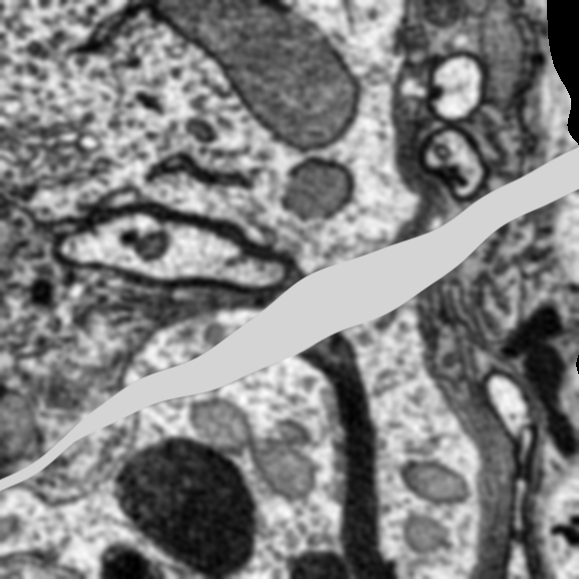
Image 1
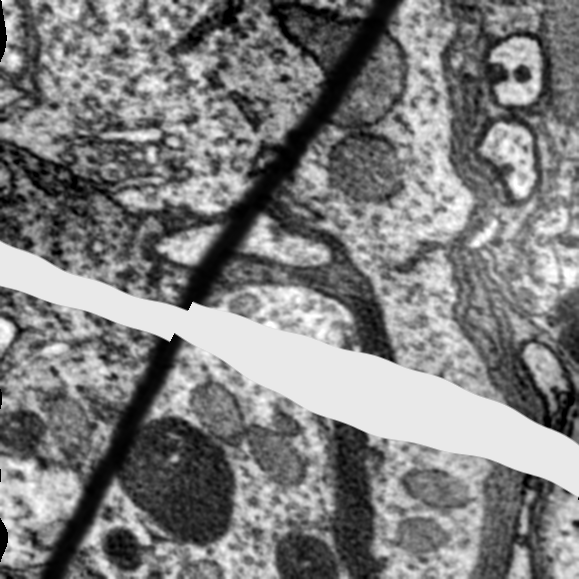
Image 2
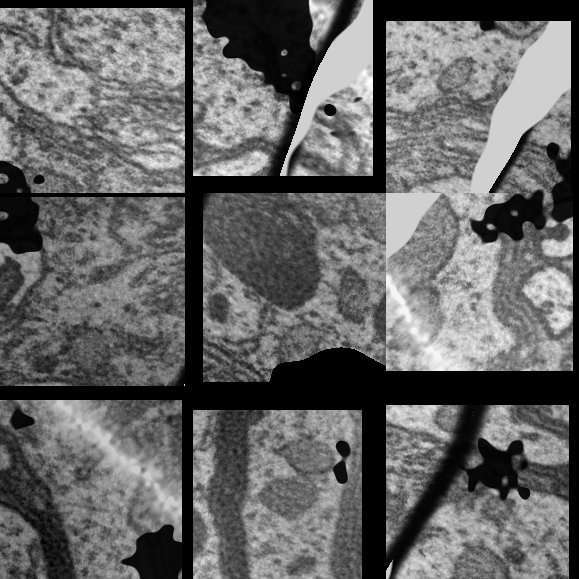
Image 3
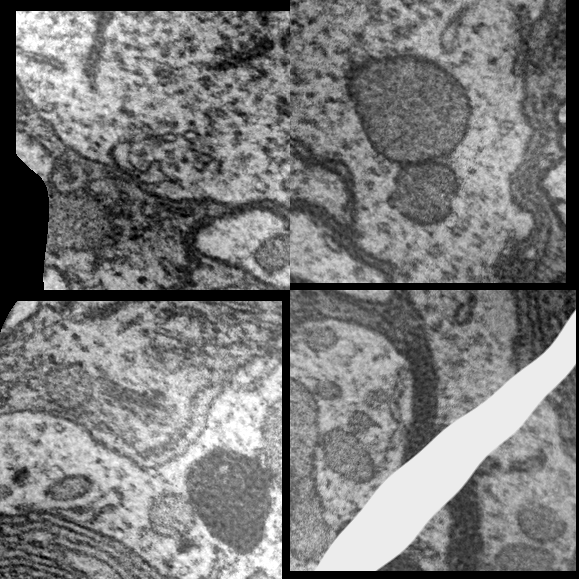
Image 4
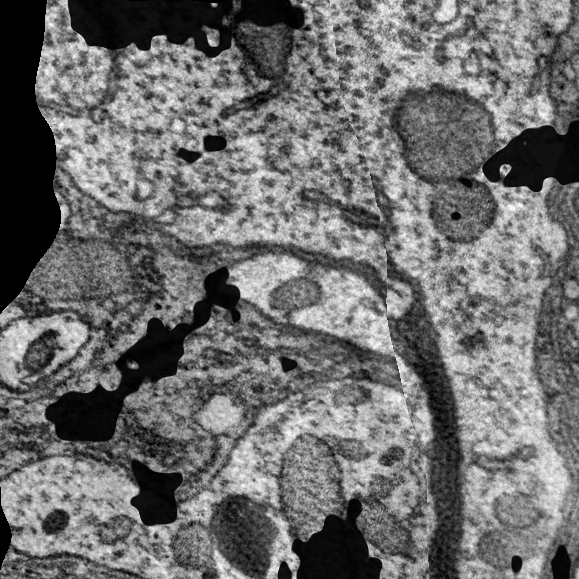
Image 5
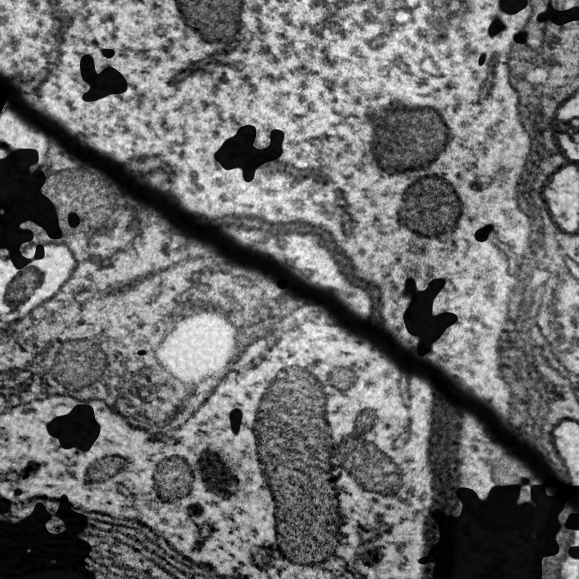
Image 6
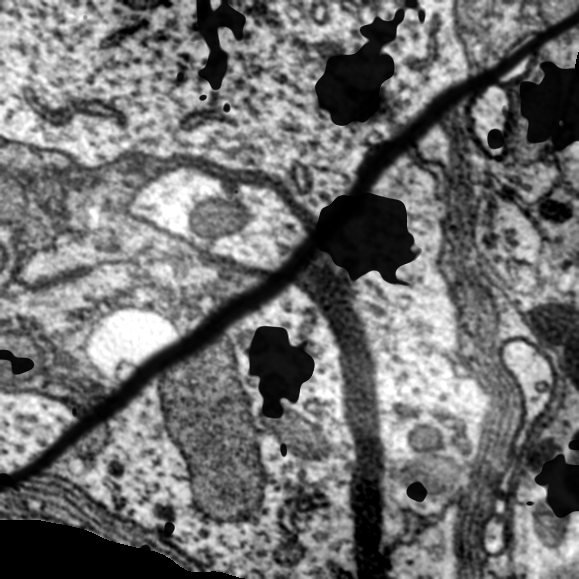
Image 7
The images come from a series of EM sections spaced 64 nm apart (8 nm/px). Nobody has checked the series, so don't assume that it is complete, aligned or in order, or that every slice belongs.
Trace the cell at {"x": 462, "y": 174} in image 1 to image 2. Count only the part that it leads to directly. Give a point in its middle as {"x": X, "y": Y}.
{"x": 510, "y": 148}

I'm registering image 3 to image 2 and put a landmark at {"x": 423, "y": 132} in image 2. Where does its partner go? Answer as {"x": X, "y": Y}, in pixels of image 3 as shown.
{"x": 461, "y": 287}

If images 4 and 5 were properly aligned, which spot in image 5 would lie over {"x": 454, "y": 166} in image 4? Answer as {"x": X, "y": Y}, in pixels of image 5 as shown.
{"x": 483, "y": 187}

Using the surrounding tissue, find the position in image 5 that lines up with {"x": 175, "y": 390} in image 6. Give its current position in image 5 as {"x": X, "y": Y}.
{"x": 199, "y": 450}

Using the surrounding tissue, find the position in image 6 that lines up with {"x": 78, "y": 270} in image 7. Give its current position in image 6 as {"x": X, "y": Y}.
{"x": 156, "y": 269}

